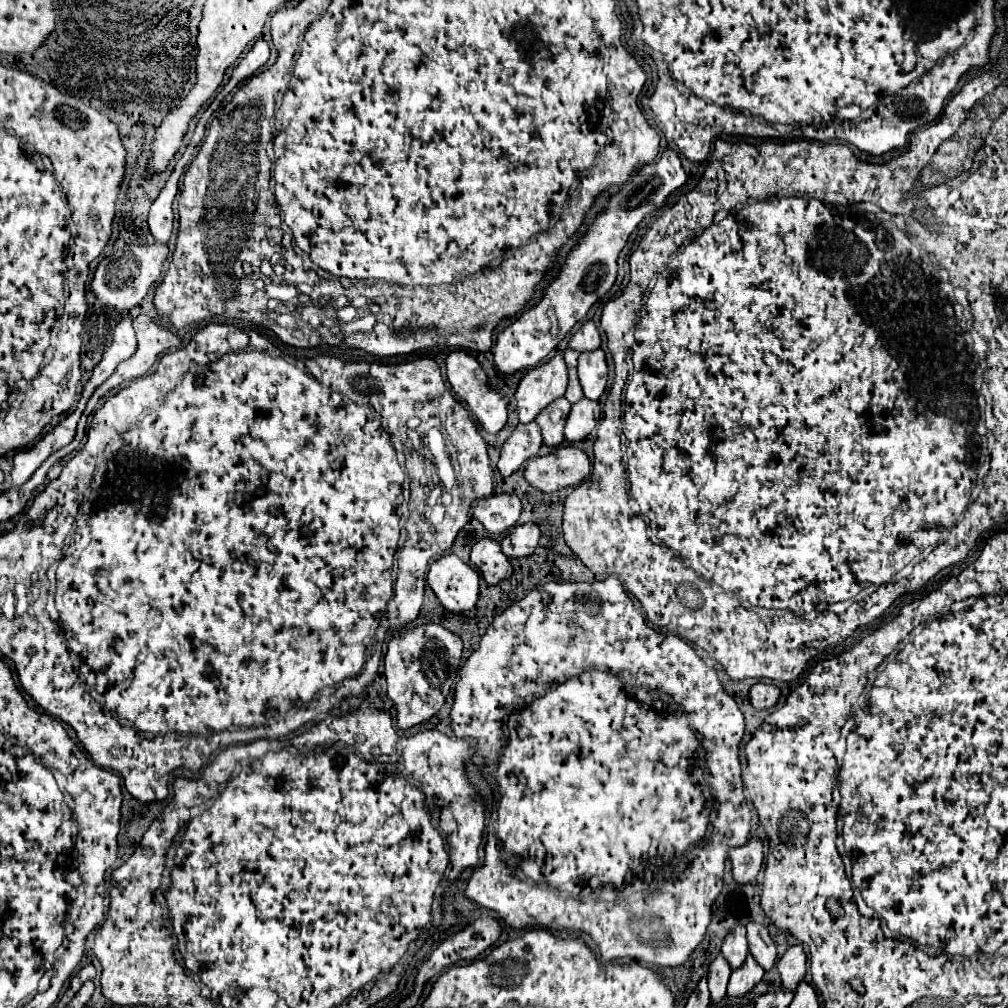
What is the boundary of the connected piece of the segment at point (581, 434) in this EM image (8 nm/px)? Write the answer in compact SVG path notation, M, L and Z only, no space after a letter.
M587 398L579 400L579 404L575 404L567 416L565 440L571 444L587 440L593 428L597 426L599 418L601 418L601 410L597 402L591 402Z

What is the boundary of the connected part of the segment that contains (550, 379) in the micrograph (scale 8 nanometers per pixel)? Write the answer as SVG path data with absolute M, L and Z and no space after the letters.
M561 352L555 354L549 362L527 370L515 392L519 422L533 422L541 410L565 394L565 388L567 366Z

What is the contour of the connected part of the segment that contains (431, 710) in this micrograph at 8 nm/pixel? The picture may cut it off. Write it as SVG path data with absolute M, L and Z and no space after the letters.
M435 622L415 626L391 638L385 654L385 678L387 694L397 710L397 728L401 732L427 722L441 710L447 694L457 682L461 650L461 638Z

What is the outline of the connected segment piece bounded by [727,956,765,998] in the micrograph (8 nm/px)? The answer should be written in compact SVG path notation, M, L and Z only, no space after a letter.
M747 956L745 964L739 970L733 970L727 994L731 998L747 996L761 982L763 974L765 974L763 968L759 968L759 964L755 964L755 960L751 960L751 956Z

